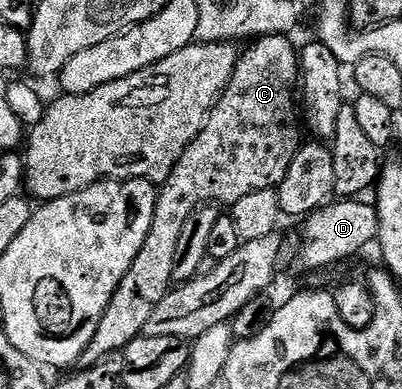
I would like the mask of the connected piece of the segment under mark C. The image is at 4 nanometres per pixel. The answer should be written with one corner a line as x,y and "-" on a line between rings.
289,35
259,36
249,45
251,48
248,49
247,52
243,51
241,55
239,55
238,61
236,62
236,70
232,74
228,86
222,92
222,97
219,98
216,102
216,106
210,111
210,117
206,119
206,124
202,127
202,133
200,133
188,146
188,150
184,150
180,162
176,162
172,174
157,189
158,201
156,202
156,210
154,211
154,217
152,218
152,226
148,230
148,238
144,238
144,246
140,246
140,254
136,254
136,262
132,262
128,274
124,274
124,278
120,282
116,294
112,294
112,302
108,306
104,318
100,318
100,326
96,326
96,334
92,334
92,342
88,342
88,346
84,350
84,354
80,361
82,368
96,366
101,360
108,358
108,354
116,354
117,352
122,353
128,346
128,342
132,342
137,336
145,333
146,327
148,326
148,318
152,318
156,306
160,306
160,302
164,302
164,298
170,293
170,289
174,284
174,279
172,278
172,265
174,265
176,259
176,242
180,242
180,230
184,230
184,222
188,222
188,214
192,214
200,207
213,204
218,206
223,206
222,204
232,206
236,202
240,202
240,198
244,198
248,194
256,194
256,190
268,190
269,188
277,189
278,184
284,178
284,174
288,174
288,166
292,166
292,158
296,158
299,147
304,140
304,137
302,137
303,129
300,127
300,81
298,79
299,49
296,47
296,44
294,48
294,44
290,39
291,37

